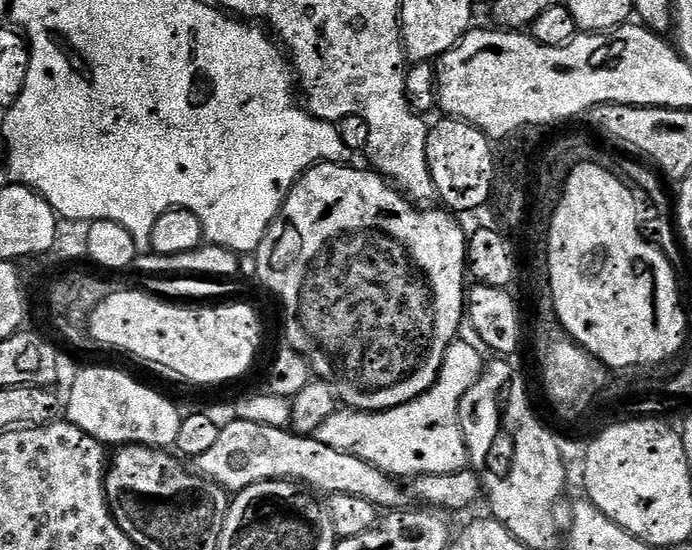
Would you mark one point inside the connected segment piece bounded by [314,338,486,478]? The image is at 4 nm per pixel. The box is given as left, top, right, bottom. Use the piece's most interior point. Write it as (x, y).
(423, 436)

